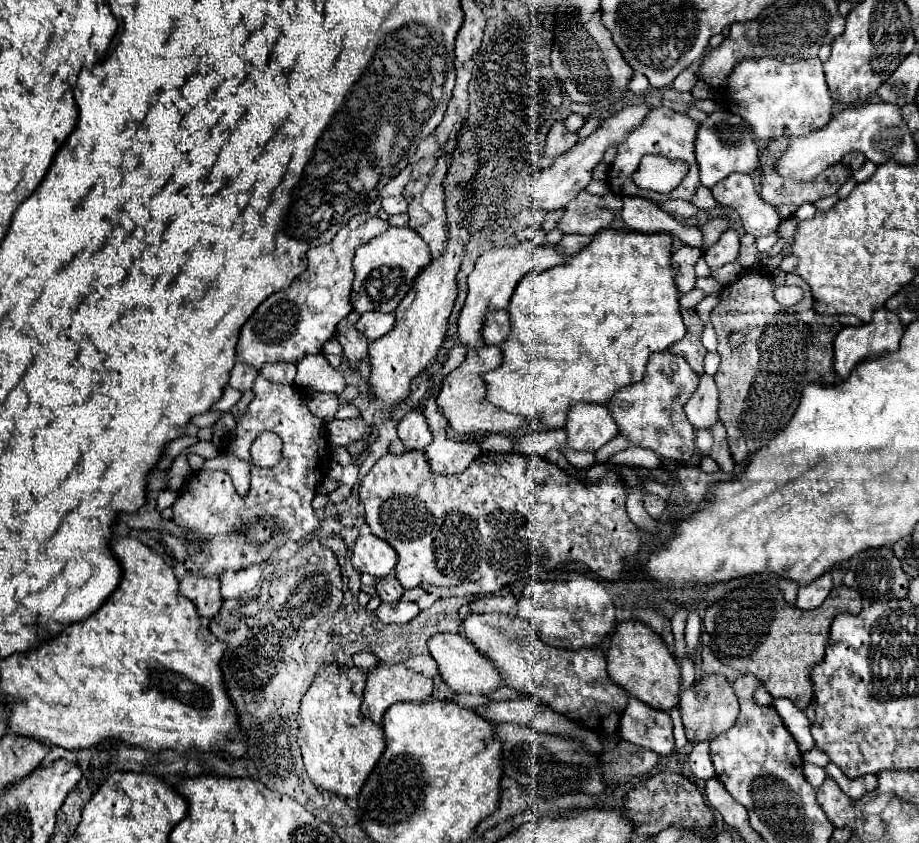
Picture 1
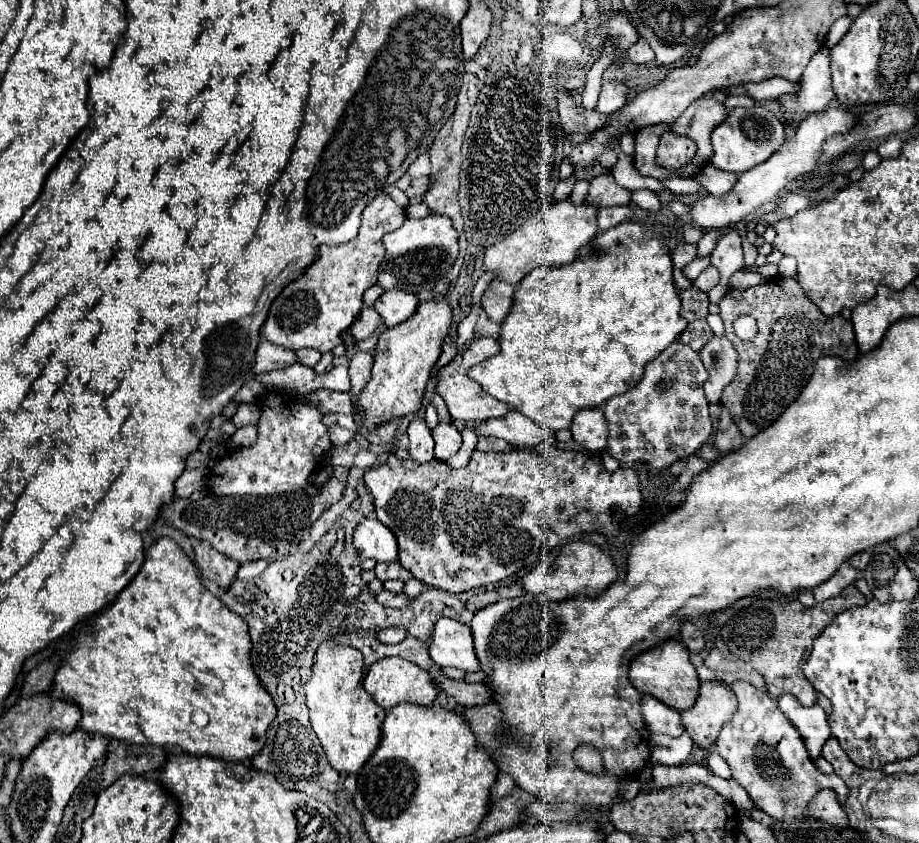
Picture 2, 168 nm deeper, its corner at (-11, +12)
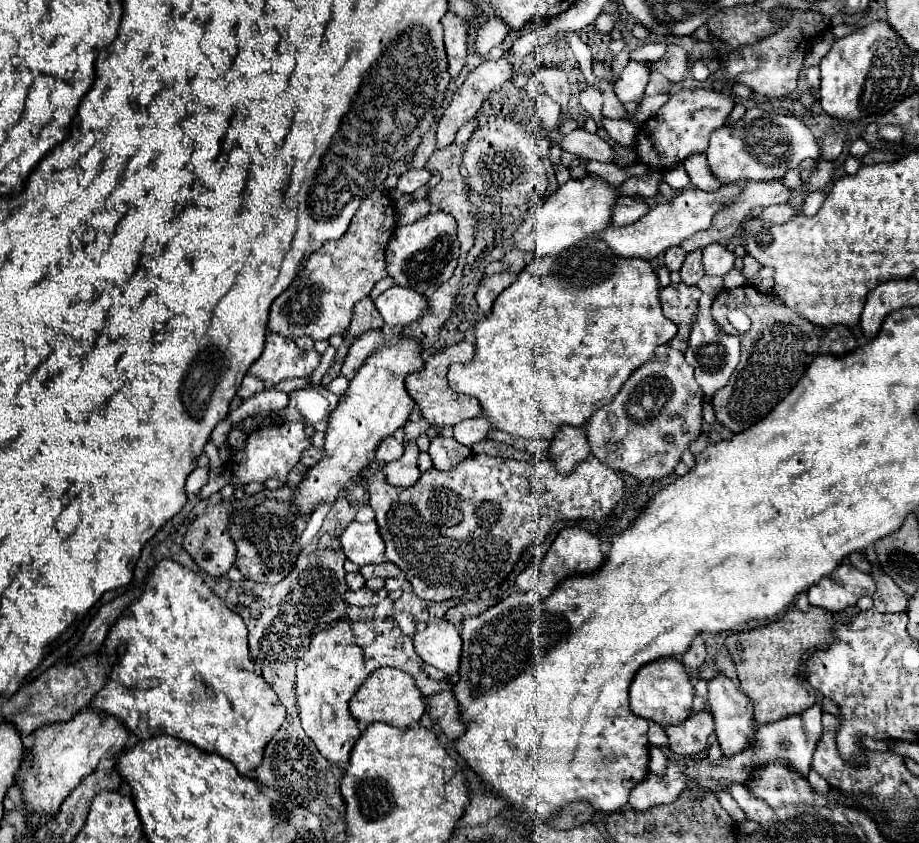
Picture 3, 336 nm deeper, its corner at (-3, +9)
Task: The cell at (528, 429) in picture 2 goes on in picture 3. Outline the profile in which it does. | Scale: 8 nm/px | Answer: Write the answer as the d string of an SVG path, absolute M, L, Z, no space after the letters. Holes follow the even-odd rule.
M484 416L462 420L454 426L454 440L464 446L472 446L476 442L482 442L490 430L492 426L488 426L488 420Z

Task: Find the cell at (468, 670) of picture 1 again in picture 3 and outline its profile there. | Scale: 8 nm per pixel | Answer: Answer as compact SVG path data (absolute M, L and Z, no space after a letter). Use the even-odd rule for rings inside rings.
M446 620L440 624L426 624L426 628L414 636L414 648L426 664L436 666L444 674L454 674L462 650L460 630Z

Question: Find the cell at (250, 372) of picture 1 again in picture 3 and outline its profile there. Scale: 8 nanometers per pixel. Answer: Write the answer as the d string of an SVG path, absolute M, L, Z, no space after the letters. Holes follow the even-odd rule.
M268 332L262 356L252 364L250 374L276 384L286 378L308 378L320 364L320 354L312 350L298 350L298 346L282 334Z

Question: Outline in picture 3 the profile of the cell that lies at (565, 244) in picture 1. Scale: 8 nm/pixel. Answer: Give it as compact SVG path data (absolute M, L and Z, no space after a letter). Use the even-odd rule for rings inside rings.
M626 198L626 202L616 202L612 214L612 226L626 226L640 220L644 214L650 212L650 204L640 198Z

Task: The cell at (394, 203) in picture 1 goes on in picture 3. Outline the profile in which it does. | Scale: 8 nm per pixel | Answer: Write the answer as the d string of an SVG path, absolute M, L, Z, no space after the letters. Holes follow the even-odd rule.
M424 168L424 170L408 170L406 174L400 176L396 188L398 188L400 192L404 192L404 194L412 194L412 192L418 190L420 186L428 184L430 176L432 176L432 174L430 174L426 168Z

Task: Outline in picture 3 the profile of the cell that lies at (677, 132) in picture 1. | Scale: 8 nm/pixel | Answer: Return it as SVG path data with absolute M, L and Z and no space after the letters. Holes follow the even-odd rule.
M692 88L692 90L680 90L670 96L670 102L660 108L660 112L644 122L644 126L638 132L636 138L636 150L638 158L656 170L668 170L686 160L690 154L706 152L710 134L716 128L722 128L726 122L726 116L730 116L732 108L736 104L736 98L732 94L714 92L710 88Z

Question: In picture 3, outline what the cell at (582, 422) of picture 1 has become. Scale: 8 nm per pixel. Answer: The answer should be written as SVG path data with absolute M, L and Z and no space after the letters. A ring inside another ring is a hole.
M562 426L548 448L548 460L556 464L560 474L570 474L578 462L586 460L590 454L588 440L584 438L584 428Z

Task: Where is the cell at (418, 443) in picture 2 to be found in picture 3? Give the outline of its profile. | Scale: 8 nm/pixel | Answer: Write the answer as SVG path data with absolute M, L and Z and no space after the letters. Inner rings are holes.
M408 442L402 458L388 462L382 470L388 484L392 484L396 488L414 486L414 482L420 478L420 470L418 470L416 462L418 462L418 446L414 442Z

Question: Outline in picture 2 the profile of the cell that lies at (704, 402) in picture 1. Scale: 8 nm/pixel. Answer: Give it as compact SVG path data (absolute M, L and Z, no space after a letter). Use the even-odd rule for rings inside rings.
M712 337L700 351L704 367L708 369L708 379L704 383L704 393L708 403L720 403L722 389L736 375L736 351L726 337Z

